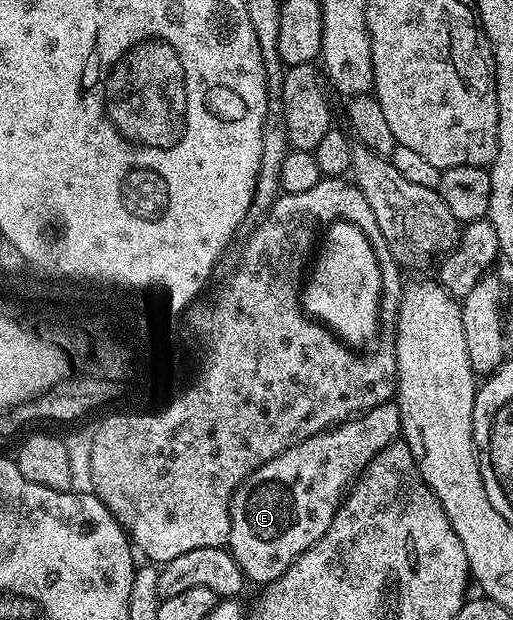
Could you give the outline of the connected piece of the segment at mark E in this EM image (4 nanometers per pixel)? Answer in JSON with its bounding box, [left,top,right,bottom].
[226,401,400,584]

